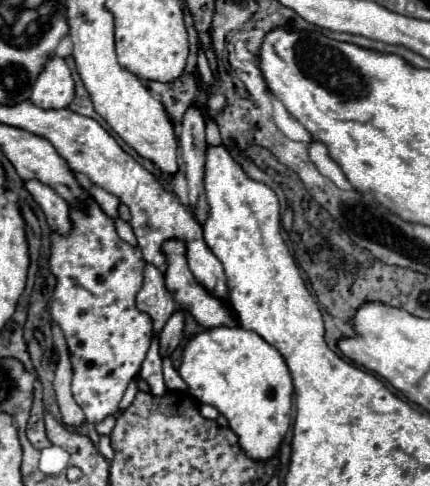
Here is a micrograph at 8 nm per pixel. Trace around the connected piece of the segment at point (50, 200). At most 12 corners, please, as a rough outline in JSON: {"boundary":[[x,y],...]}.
{"boundary":[[38,179],[24,189],[40,205],[52,231],[68,233],[68,203]]}

